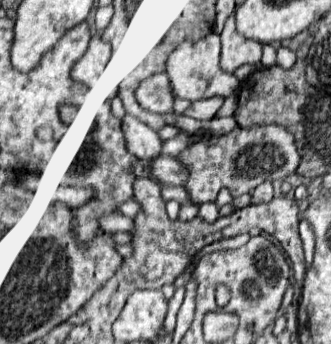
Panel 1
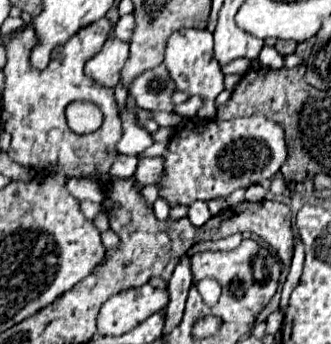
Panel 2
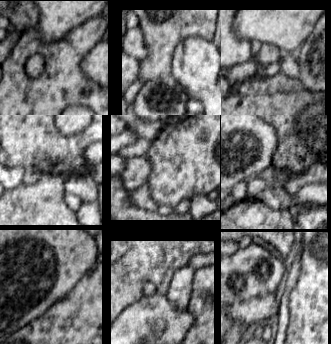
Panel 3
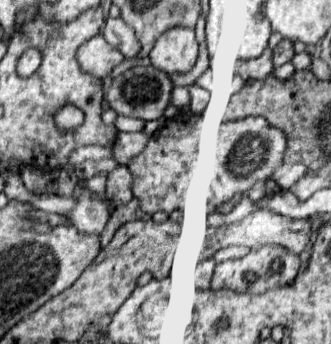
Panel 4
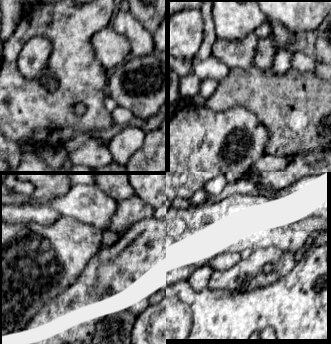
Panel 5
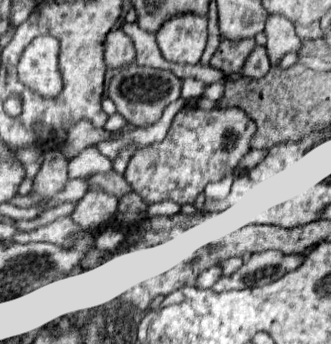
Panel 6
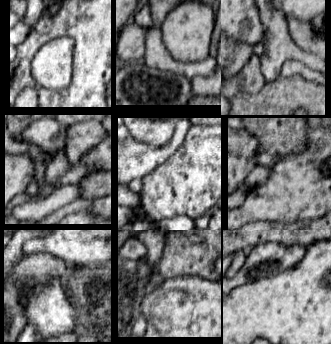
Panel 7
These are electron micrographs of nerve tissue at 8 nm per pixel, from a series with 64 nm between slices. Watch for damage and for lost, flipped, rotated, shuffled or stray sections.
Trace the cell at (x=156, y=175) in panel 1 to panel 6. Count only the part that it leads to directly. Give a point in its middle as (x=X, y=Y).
(x=111, y=183)

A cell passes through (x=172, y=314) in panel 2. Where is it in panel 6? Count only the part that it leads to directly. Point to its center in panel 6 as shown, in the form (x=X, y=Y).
(x=209, y=278)

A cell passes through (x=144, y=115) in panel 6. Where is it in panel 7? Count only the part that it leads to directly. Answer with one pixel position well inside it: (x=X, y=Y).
(x=148, y=97)

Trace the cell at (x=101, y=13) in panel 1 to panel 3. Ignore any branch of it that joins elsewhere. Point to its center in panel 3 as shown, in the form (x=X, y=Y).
(x=135, y=45)

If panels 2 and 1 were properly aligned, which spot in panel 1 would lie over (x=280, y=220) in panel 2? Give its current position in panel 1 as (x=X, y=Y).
(x=288, y=218)

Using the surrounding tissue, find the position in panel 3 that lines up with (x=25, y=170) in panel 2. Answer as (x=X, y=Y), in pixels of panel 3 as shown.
(x=17, y=172)

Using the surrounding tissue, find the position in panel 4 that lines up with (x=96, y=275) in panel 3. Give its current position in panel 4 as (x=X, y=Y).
(x=97, y=273)

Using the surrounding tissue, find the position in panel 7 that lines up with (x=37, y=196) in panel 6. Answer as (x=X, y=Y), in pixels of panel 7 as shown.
(x=43, y=192)

